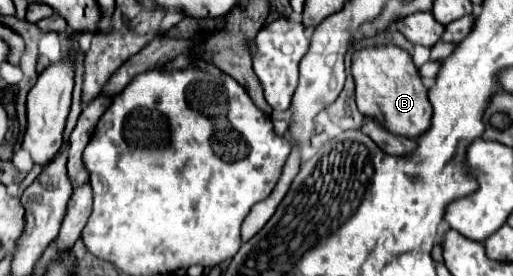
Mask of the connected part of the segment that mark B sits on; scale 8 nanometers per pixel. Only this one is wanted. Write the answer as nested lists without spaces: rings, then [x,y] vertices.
[[[396,45],[360,49],[352,55],[352,77],[356,83],[356,105],[360,113],[366,117],[376,117],[378,121],[384,121],[388,129],[408,133],[412,139],[428,129],[432,117],[428,89],[424,87],[408,51]]]

